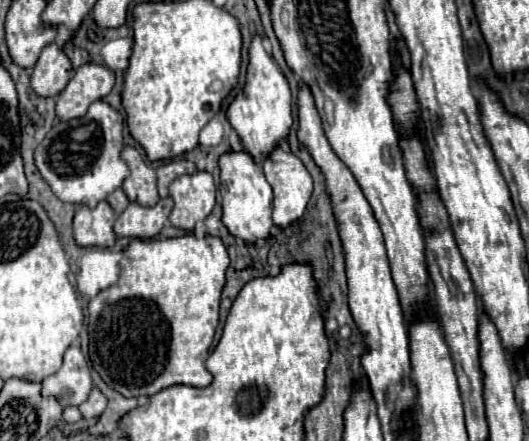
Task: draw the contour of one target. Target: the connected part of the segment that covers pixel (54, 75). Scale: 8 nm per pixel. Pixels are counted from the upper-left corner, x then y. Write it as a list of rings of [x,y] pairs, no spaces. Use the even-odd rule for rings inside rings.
[[[55,42],[45,46],[31,74],[31,86],[39,96],[57,96],[73,72],[71,60]]]

